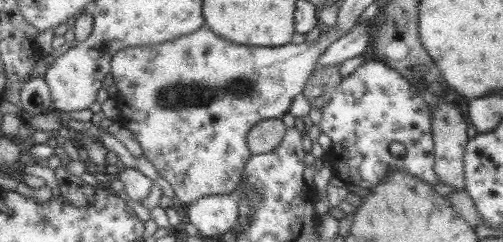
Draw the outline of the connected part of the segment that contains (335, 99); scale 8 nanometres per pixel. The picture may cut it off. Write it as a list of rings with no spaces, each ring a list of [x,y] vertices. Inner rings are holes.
[[[378,60],[364,61],[354,73],[342,78],[329,96],[330,101],[321,109],[318,125],[332,140],[326,164],[340,180],[347,185],[371,189],[388,173],[404,169],[428,185],[439,182],[434,171],[432,107],[400,73]],[[393,141],[405,145],[404,156],[391,155],[389,147]]]

